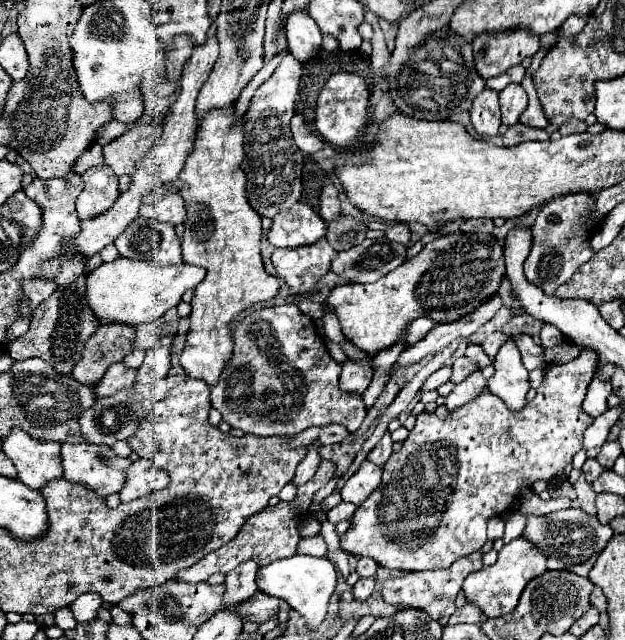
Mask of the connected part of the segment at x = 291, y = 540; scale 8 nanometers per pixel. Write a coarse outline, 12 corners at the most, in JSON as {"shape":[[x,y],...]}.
{"shape":[[318,472],[292,502],[250,516],[238,536],[178,578],[202,582],[246,560],[268,566],[296,554],[300,522],[314,492],[332,476]]}

